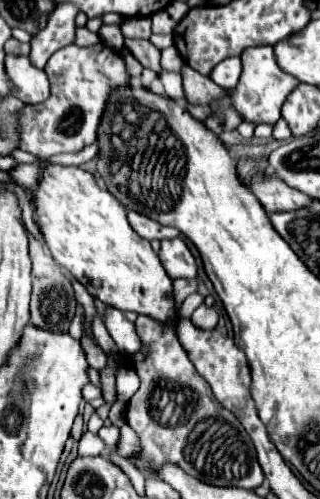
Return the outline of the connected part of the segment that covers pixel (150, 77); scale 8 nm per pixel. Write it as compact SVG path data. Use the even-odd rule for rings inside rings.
M143 69L141 73L141 83L145 85L145 88L151 89L153 92L164 93L162 85L160 87L160 82L158 80L158 75L155 71L149 71L149 69ZM160 91L160 92L159 92Z

